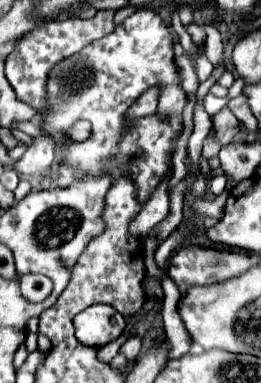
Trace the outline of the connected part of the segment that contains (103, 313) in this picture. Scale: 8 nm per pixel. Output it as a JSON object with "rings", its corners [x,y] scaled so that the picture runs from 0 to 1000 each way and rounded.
{"rings":[[[368,794],[314,809],[284,830],[284,856],[291,856],[291,883],[322,903],[375,909],[444,888],[475,867],[483,836],[429,799]]]}

